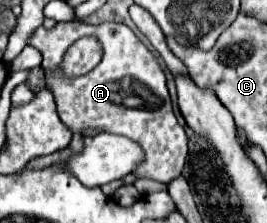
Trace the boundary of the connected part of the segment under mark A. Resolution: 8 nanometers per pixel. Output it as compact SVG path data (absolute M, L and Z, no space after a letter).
M77 21L57 23L55 29L51 31L47 31L45 27L35 31L35 35L29 39L29 45L41 51L43 67L47 69L55 67L55 63L59 63L67 47L85 35L95 35L97 39L101 39L103 61L83 77L51 81L59 119L71 129L71 133L83 135L83 131L87 129L97 129L103 133L107 131L129 137L145 153L143 161L133 171L133 175L137 179L153 179L159 183L169 183L183 169L187 157L187 135L173 113L169 91L165 85L165 75L159 63L127 25L121 23L85 25Z

